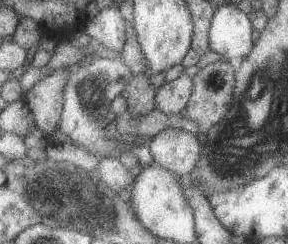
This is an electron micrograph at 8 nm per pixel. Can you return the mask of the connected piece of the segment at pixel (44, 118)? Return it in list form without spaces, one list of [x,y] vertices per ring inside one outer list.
[[[59,69],[53,75],[46,76],[41,79],[28,93],[27,93],[27,102],[32,107],[34,115],[38,120],[38,127],[43,131],[46,138],[50,140],[50,136],[61,129],[61,121],[64,115],[65,109],[65,90],[69,81],[71,81],[71,71],[69,69]]]

